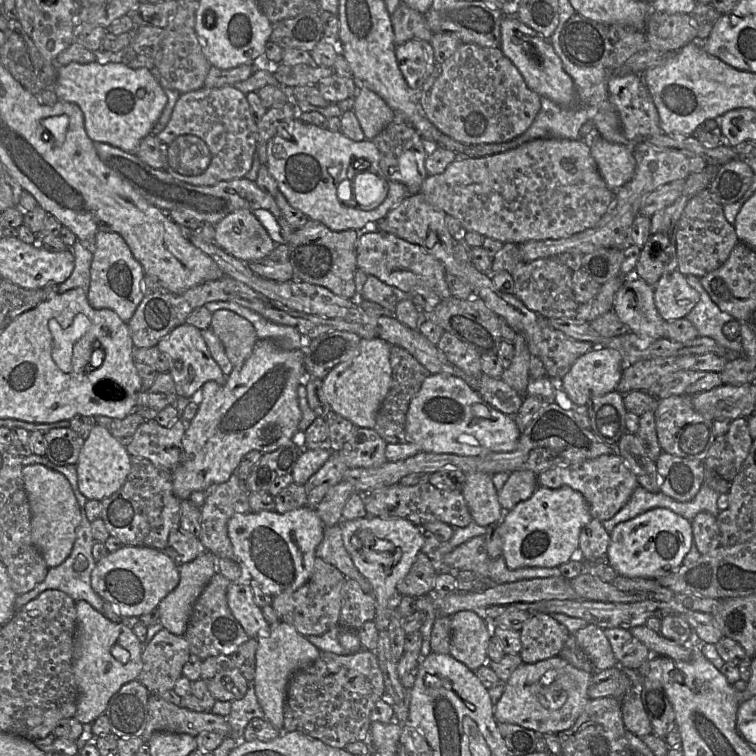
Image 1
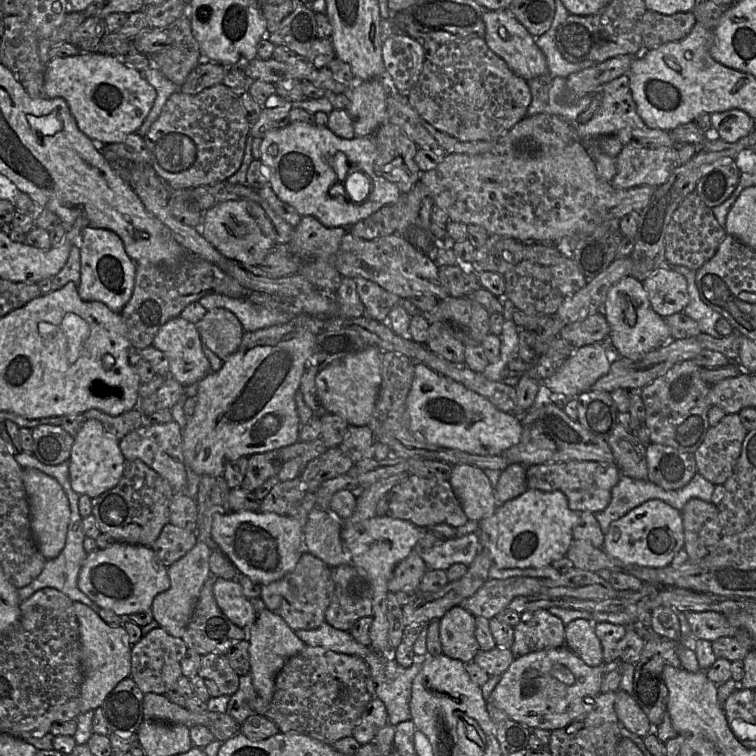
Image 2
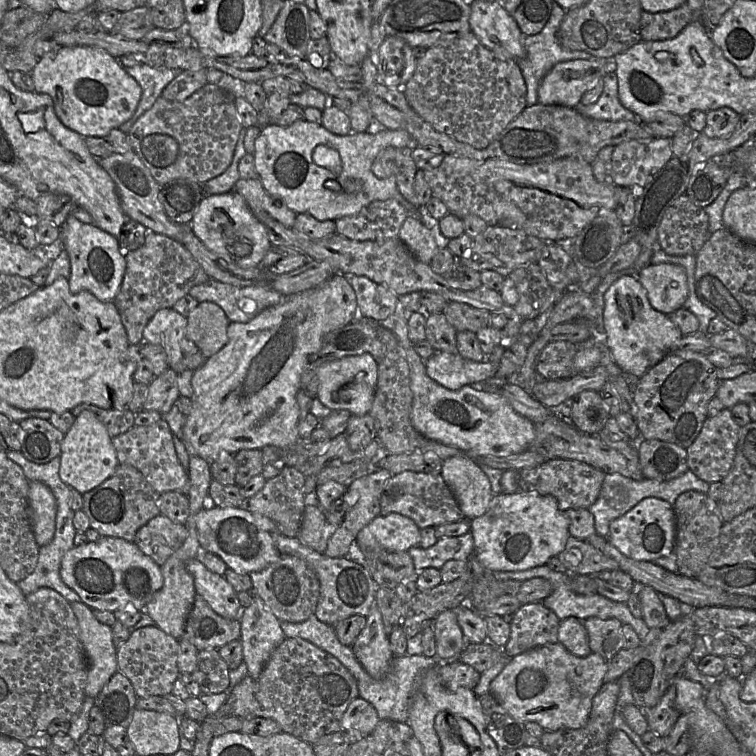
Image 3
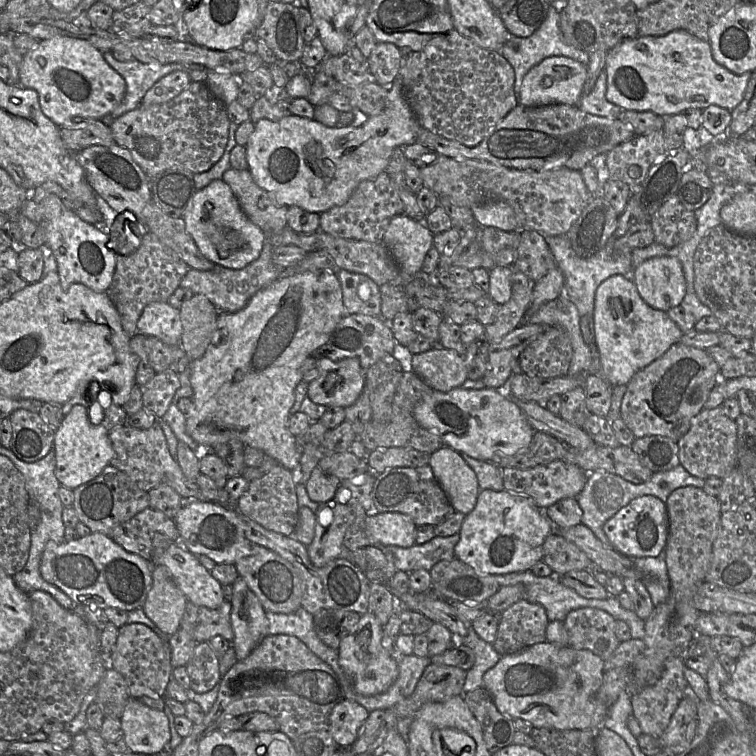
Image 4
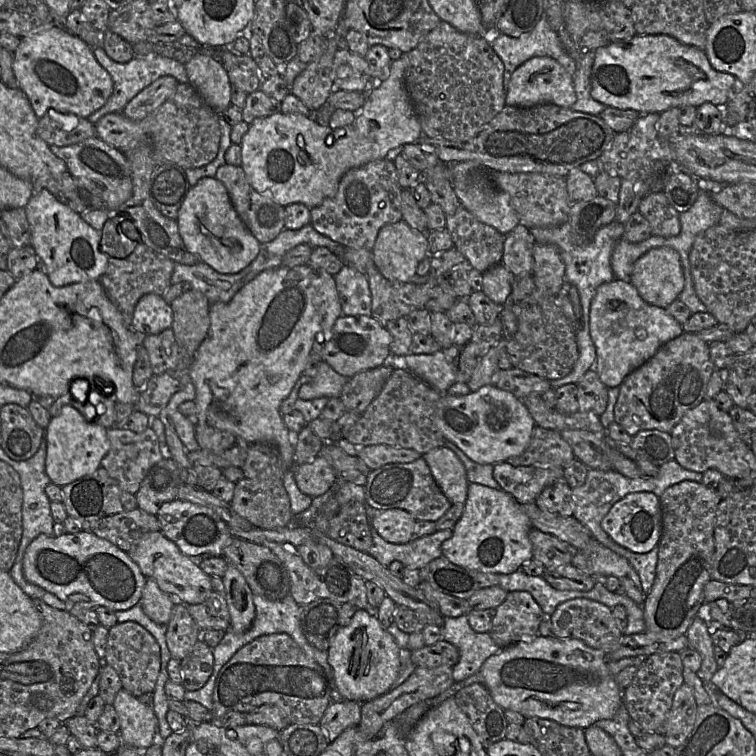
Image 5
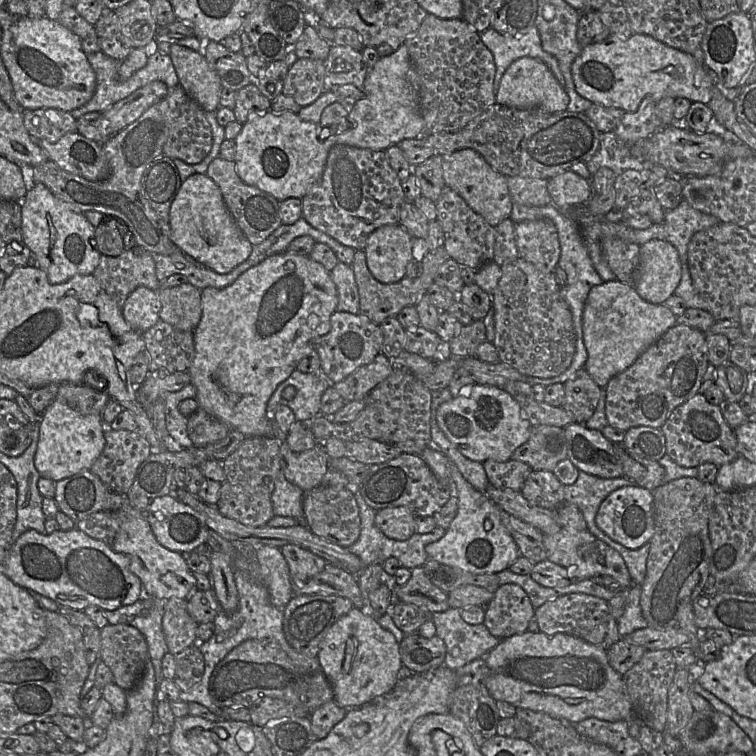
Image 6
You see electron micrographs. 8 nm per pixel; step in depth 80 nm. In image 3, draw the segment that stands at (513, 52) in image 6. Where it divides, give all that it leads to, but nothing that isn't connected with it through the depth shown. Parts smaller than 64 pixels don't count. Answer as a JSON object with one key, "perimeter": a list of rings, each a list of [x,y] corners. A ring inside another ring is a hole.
{"perimeter":[[[553,2],[551,16],[542,29],[542,31],[533,36],[525,36],[523,39],[523,45],[526,50],[526,56],[520,60],[517,60],[517,64],[523,74],[526,86],[527,86],[527,106],[533,106],[538,104],[538,89],[545,77],[545,75],[559,62],[568,60],[593,60],[601,59],[595,58],[587,52],[579,50],[567,50],[561,46],[558,41],[558,30],[560,24],[565,16],[566,10],[564,10],[559,4]]]}

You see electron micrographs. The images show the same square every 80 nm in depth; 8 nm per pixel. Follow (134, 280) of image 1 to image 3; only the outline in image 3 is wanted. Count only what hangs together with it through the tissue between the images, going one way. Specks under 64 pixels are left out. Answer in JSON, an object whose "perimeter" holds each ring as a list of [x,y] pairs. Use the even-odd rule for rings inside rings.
{"perimeter":[[[72,215],[66,218],[61,227],[61,240],[70,261],[70,292],[88,291],[102,302],[114,302],[126,271],[125,255],[118,240],[94,223],[83,223]]]}

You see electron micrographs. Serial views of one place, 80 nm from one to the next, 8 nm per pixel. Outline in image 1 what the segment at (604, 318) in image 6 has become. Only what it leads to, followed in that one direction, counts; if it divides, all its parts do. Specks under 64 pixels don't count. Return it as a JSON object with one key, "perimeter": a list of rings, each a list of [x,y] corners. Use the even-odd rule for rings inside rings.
{"perimeter":[[[627,276],[615,293],[612,310],[639,338],[664,337],[664,320],[656,308],[653,287],[644,280]]]}

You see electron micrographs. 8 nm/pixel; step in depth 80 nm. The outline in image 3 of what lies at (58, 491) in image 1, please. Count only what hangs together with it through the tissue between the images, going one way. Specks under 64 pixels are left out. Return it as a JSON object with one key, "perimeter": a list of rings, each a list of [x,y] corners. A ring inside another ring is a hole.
{"perimeter":[[[40,481],[29,482],[30,524],[39,547],[49,544],[56,531],[57,503],[50,488]]]}

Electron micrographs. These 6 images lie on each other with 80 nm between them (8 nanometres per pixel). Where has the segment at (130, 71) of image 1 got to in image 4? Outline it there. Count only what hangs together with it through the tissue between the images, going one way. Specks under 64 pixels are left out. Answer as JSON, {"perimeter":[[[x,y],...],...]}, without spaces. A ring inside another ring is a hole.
{"perimeter":[[[68,36],[39,41],[32,51],[23,55],[19,78],[22,87],[37,92],[42,112],[59,128],[70,126],[74,117],[101,120],[122,102],[126,92],[125,80],[105,61],[100,50],[85,40]]]}

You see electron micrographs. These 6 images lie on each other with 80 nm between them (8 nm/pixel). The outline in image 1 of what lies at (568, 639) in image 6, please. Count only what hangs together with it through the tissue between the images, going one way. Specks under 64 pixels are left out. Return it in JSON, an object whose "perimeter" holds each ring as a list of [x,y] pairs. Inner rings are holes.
{"perimeter":[[[559,656],[533,664],[520,665],[505,683],[504,692],[494,706],[497,722],[516,724],[537,733],[558,734],[571,728],[590,698],[591,673],[579,670]]]}

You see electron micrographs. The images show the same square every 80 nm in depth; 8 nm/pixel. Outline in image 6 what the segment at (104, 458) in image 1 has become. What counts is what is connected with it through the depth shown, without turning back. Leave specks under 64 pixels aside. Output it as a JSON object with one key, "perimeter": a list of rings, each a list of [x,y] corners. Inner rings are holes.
{"perimeter":[[[57,398],[39,416],[38,424],[39,439],[34,464],[41,477],[54,482],[89,471],[106,444],[104,432],[108,424],[100,416],[83,415]]]}

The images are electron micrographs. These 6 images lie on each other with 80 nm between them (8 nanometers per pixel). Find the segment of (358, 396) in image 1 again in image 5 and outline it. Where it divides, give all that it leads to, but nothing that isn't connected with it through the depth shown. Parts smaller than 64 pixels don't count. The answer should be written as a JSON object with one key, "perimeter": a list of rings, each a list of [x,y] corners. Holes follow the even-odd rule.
{"perimeter":[[[322,361],[318,373],[308,384],[304,384],[298,397],[301,400],[313,400],[316,398],[340,397],[342,389],[349,378],[337,373],[328,363]]]}

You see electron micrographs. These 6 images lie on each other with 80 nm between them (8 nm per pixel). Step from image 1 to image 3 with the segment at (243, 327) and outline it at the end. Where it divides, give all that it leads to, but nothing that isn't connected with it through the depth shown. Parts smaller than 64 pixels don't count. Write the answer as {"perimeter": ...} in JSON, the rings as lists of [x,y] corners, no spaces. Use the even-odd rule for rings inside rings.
{"perimeter":[[[200,302],[186,318],[186,336],[206,359],[226,345],[230,321],[217,304]]]}

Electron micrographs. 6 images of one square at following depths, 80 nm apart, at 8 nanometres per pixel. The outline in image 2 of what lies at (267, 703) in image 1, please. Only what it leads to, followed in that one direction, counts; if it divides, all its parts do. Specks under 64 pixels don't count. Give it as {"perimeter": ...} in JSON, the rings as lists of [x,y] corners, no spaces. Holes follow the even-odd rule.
{"perimeter":[[[265,608],[257,614],[255,622],[247,629],[247,641],[249,642],[250,672],[255,691],[259,697],[270,702],[275,691],[275,681],[285,663],[291,657],[301,652],[307,645],[300,640],[295,631],[277,614]]]}

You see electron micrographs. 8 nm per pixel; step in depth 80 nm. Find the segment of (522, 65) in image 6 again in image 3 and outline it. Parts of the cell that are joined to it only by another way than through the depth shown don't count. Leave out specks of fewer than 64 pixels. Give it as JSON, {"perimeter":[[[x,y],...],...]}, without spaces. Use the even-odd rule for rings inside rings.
{"perimeter":[[[613,58],[568,60],[557,63],[543,78],[538,89],[538,104],[574,108],[583,95],[607,73],[615,72]]]}

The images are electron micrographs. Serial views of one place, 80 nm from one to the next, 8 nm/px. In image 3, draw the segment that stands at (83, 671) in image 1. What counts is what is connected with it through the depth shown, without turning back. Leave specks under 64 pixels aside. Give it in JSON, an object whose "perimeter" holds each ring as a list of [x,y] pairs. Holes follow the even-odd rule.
{"perimeter":[[[82,601],[70,604],[78,620],[80,641],[89,665],[85,695],[96,698],[110,678],[118,672],[112,627],[99,622],[92,609]]]}

